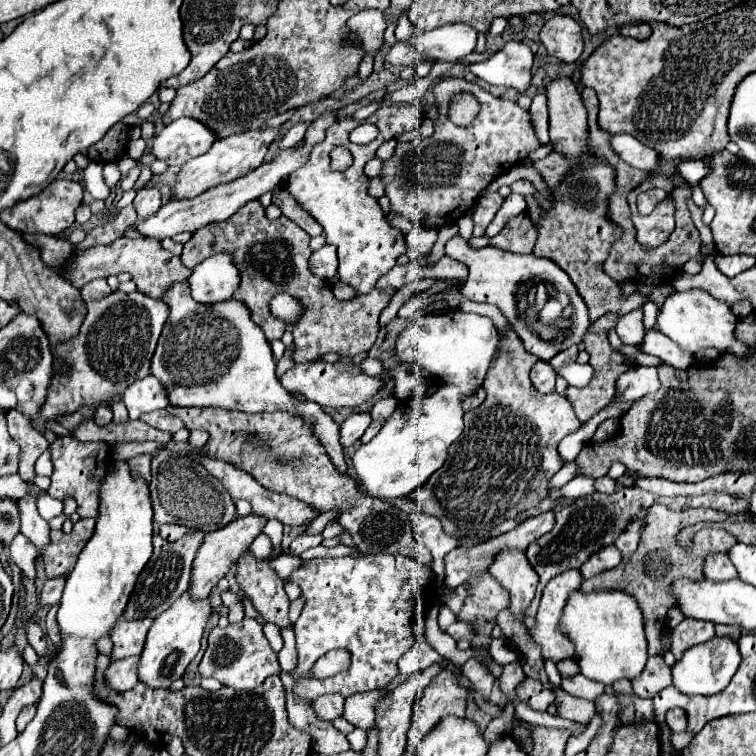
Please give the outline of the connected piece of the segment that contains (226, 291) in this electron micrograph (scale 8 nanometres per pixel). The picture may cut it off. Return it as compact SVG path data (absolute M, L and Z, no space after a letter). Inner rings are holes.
M220 252L202 260L188 278L192 298L200 304L216 304L232 298L240 284L240 272L228 252Z

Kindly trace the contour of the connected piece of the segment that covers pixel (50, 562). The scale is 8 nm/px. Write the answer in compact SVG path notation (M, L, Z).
M82 518L74 524L70 534L56 530L50 534L50 544L42 552L44 570L48 578L68 576L76 564L78 554L94 532L94 518Z

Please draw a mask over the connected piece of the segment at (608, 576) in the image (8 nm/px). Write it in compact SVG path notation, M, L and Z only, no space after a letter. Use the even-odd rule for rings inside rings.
M661 504L650 506L646 513L646 526L640 538L638 550L632 554L632 558L624 558L624 564L618 564L616 568L608 572L600 572L588 580L582 582L582 592L592 592L592 590L624 590L630 596L638 600L638 606L644 614L644 624L646 624L646 638L648 638L648 656L662 656L668 648L662 644L662 632L664 632L664 622L666 622L666 612L676 606L676 600L670 592L672 580L674 578L692 578L700 580L702 574L702 562L704 562L704 552L710 550L710 546L680 546L676 542L676 534L684 530L686 526L692 526L696 522L722 522L722 520L738 520L744 522L750 518L750 512L738 514L738 516L728 516L724 512L716 510L694 510L689 508L676 512L662 507ZM626 576L648 576L648 588L628 588Z

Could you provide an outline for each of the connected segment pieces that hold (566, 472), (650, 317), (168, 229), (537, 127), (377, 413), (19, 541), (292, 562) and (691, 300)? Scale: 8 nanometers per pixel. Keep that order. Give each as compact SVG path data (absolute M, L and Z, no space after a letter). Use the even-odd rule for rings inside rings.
M576 462L572 464L566 464L560 468L560 472L556 476L552 476L552 482L550 482L550 490L556 490L556 488L562 488L566 482L570 482L576 474Z
M647 302L646 306L644 306L644 326L650 330L650 328L654 328L654 324L656 324L656 318L658 314L658 307L654 302Z
M324 112L322 116L318 116L318 120L308 128L304 140L300 146L294 146L286 152L282 152L282 156L270 164L262 164L260 168L252 170L248 176L244 178L238 178L230 184L222 184L222 186L216 186L192 200L176 200L176 202L168 202L168 204L162 204L160 210L156 214L152 214L148 220L140 220L134 228L140 236L146 236L146 238L172 238L174 234L180 234L180 232L196 232L198 228L206 226L206 224L212 224L212 222L222 222L226 220L228 216L232 216L236 212L236 208L244 206L246 202L250 200L256 200L258 196L262 196L264 192L270 192L274 190L280 180L284 180L292 170L296 170L300 164L304 164L304 160L308 158L310 150L314 144L322 142L324 140L324 130L334 122L334 114L330 112Z
M536 94L534 96L530 114L532 114L534 132L536 132L538 140L540 140L540 144L548 144L550 142L550 138L548 138L548 104L546 104L546 96L544 94Z
M382 398L382 400L378 400L376 404L374 404L374 408L372 408L372 424L366 428L366 432L362 434L362 438L360 438L360 442L362 444L368 444L376 434L378 434L378 430L382 428L382 424L388 420L388 416L394 412L394 408L398 406L398 400L396 398Z
M16 534L16 538L10 542L10 558L18 564L18 568L24 572L24 576L36 578L36 574L34 574L36 556L38 554L36 554L34 544L26 536Z
M280 554L278 558L268 560L268 562L270 562L270 566L276 570L276 574L278 574L282 580L288 580L294 570L302 568L302 560L300 560L298 556L292 556L292 554L288 554L288 556L286 556L286 554Z
M688 290L688 292L674 292L666 298L664 306L658 314L658 330L672 338L680 348L688 352L696 352L700 348L716 348L724 354L734 354L738 360L746 360L752 354L752 348L744 342L736 340L734 336L736 316L732 314L730 306L722 300L708 296L704 290Z

